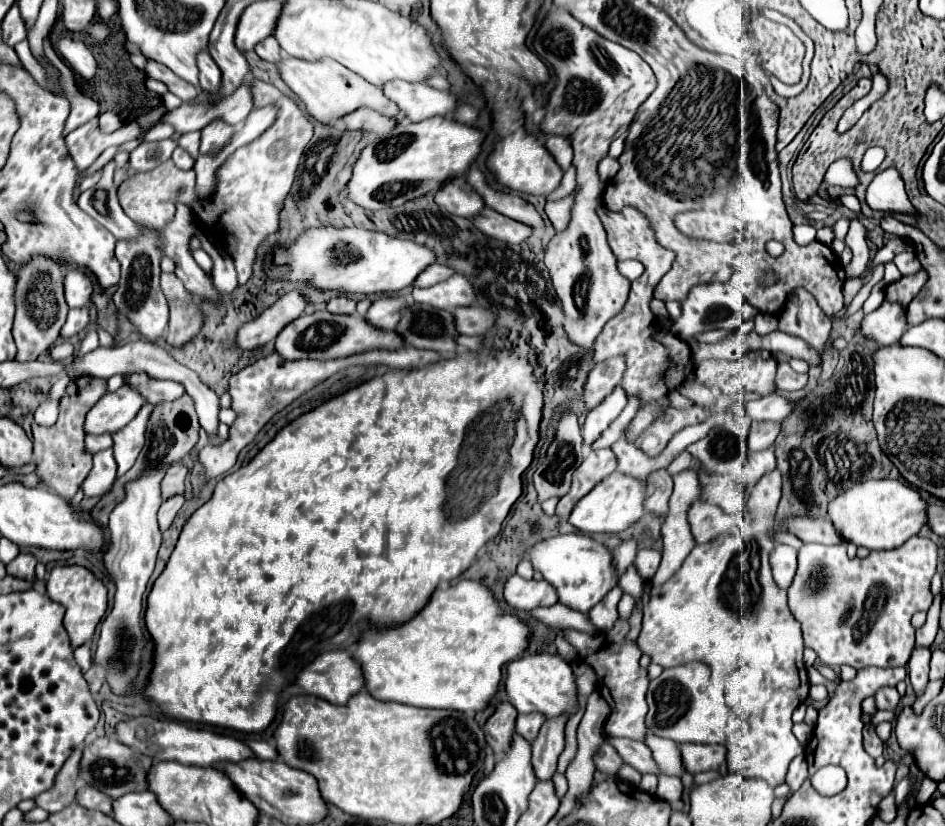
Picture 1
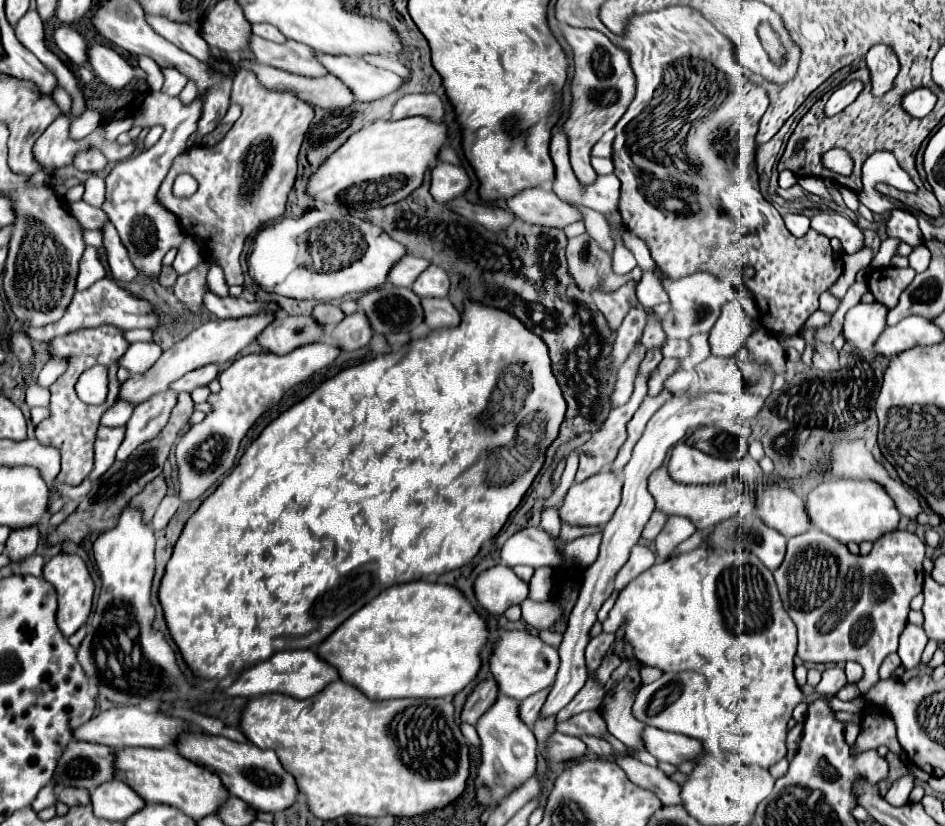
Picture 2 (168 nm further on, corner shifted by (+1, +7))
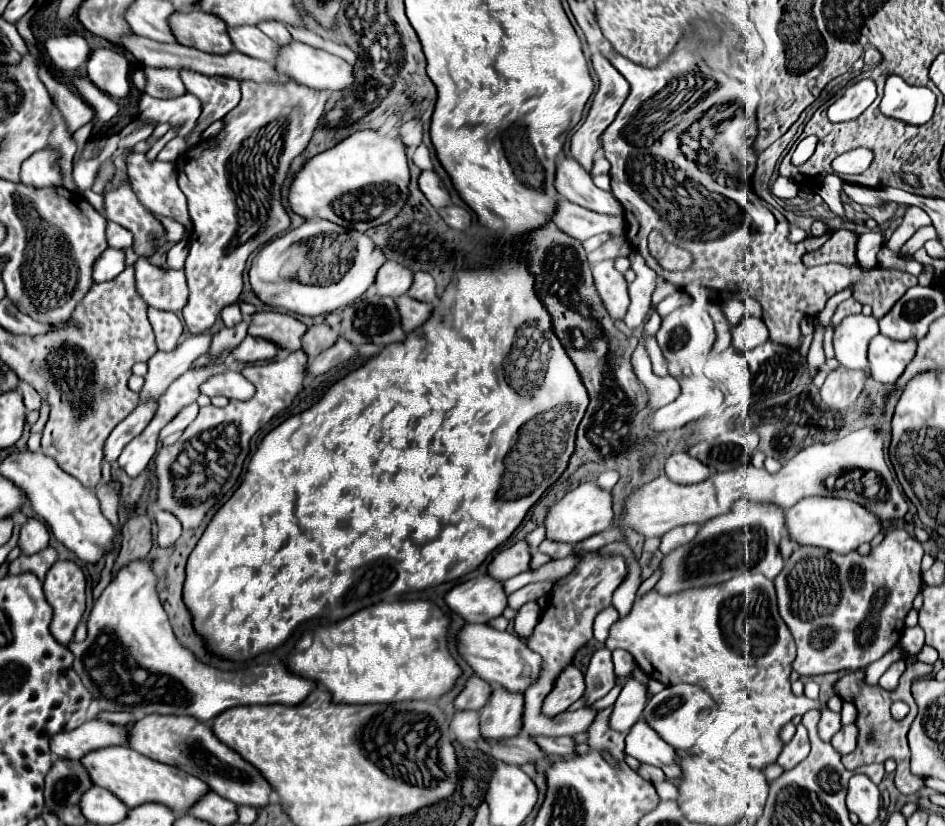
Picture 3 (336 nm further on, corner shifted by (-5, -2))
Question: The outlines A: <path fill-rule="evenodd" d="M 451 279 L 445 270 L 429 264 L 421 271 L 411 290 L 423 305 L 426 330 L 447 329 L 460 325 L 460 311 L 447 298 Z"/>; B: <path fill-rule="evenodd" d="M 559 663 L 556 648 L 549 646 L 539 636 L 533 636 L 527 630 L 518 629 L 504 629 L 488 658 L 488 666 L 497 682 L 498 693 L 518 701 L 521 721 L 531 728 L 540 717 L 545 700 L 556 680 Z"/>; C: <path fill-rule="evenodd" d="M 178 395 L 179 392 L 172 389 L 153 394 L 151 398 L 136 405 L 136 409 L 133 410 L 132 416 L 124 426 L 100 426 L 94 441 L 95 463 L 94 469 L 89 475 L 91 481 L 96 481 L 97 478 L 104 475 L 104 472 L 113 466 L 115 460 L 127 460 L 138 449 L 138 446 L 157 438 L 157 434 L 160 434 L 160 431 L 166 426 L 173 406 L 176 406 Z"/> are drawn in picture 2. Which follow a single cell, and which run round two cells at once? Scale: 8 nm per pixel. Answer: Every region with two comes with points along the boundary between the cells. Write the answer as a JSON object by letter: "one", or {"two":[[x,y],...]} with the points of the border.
{"A":{"two":[[419,297],[433,297],[446,297]]},"B":{"two":[[551,685],[527,695],[518,702]]},"C":{"two":[[125,424],[123,439],[116,450],[117,458]]}}

